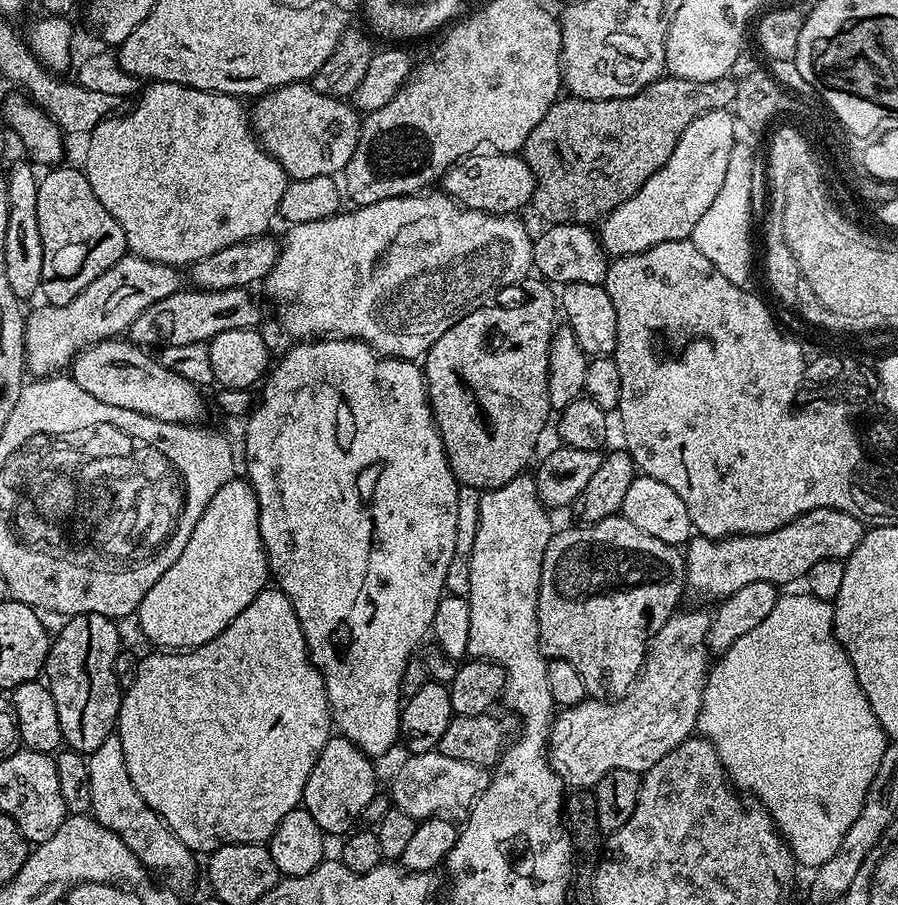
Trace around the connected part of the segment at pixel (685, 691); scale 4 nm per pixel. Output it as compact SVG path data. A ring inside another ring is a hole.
M677 611L652 636L648 643L648 654L644 657L644 668L640 677L621 700L606 701L585 698L572 708L563 709L553 719L552 733L548 735L548 759L552 761L560 779L572 790L592 790L597 782L610 770L630 770L641 774L650 770L670 750L696 732L698 714L702 706L704 683L710 671L710 649L708 631L711 615L704 612Z

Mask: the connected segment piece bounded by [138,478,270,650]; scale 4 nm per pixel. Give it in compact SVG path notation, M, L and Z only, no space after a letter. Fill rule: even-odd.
M233 478L210 498L202 518L198 518L198 526L194 526L194 534L190 534L190 542L186 542L186 550L178 554L178 562L146 590L146 598L142 598L138 609L140 616L140 632L146 639L160 650L187 650L197 648L210 638L222 634L226 626L246 606L258 598L258 594L270 580L268 555L264 553L264 543L260 533L260 507L252 485L244 478Z

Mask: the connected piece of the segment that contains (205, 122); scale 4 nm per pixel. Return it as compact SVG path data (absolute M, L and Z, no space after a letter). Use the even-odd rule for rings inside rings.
M152 82L143 89L148 95L148 108L144 108L144 140L136 140L136 152L116 152L116 184L96 184L100 188L98 202L110 210L110 214L122 226L122 234L126 234L128 252L141 256L159 264L173 266L191 266L202 258L210 258L210 254L218 254L218 250L226 250L243 240L255 240L269 231L272 219L277 219L282 202L282 194L290 182L290 178L282 170L282 166L273 156L269 156L264 145L256 138L252 130L249 113L243 108L241 101L234 96L221 92L207 92L197 88L188 88L184 84L165 84Z

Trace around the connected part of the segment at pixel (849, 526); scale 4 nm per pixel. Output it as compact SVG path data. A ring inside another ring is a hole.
M819 508L766 534L727 536L724 540L711 540L696 534L688 541L683 553L686 588L691 594L709 596L712 602L719 602L725 596L734 594L734 590L750 586L750 582L770 582L783 586L791 580L799 581L810 566L814 566L814 562L847 560L858 542L862 542L865 531L863 520L842 510Z

